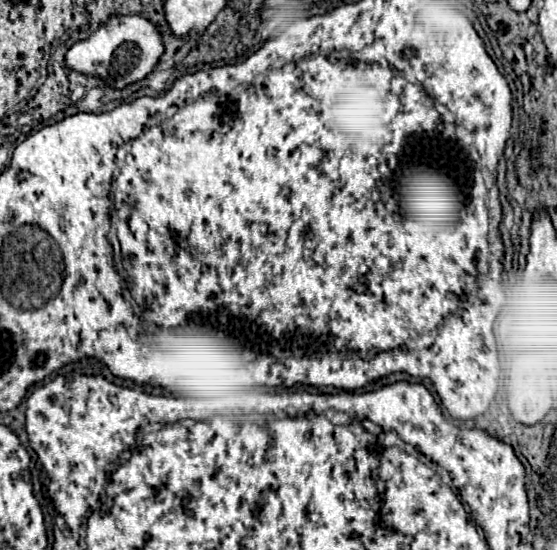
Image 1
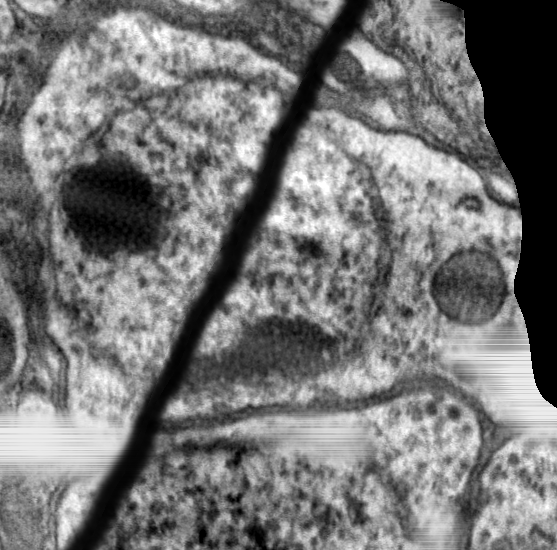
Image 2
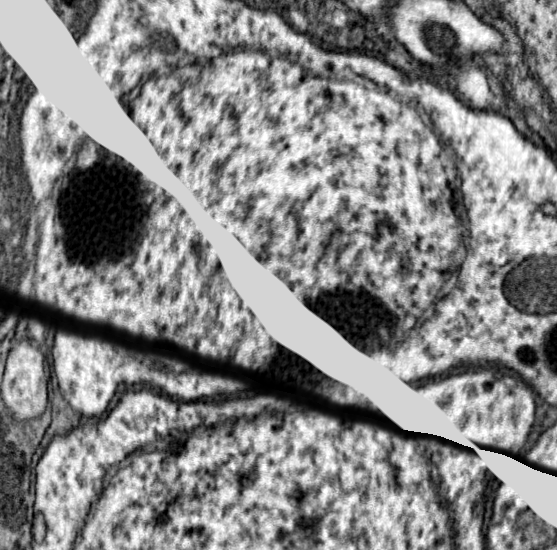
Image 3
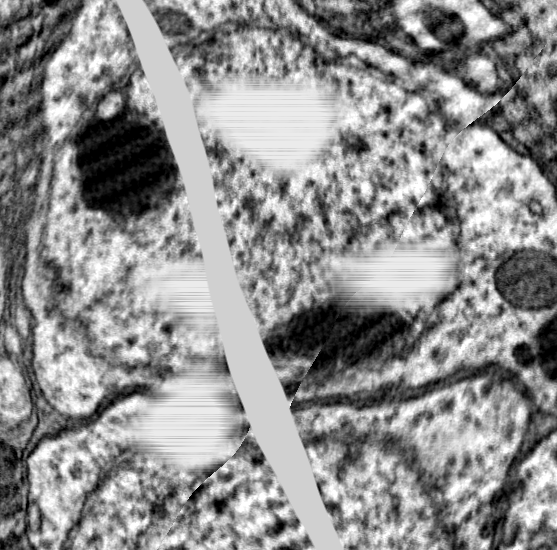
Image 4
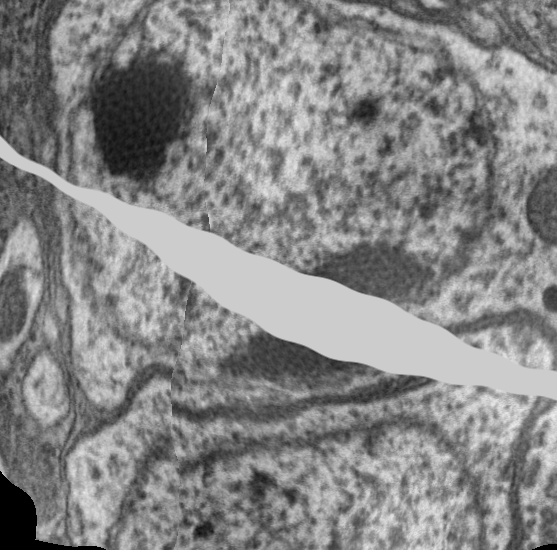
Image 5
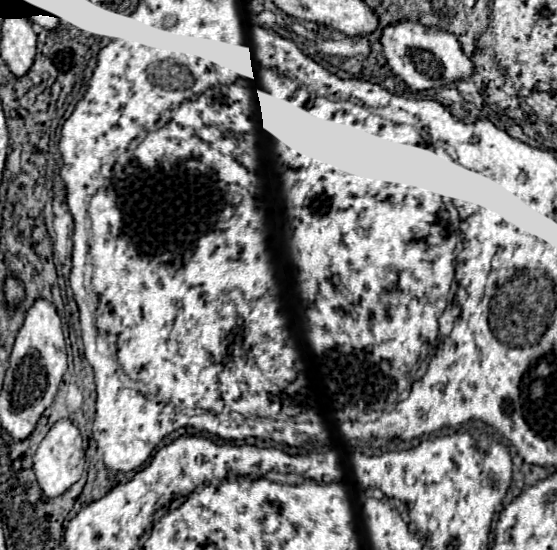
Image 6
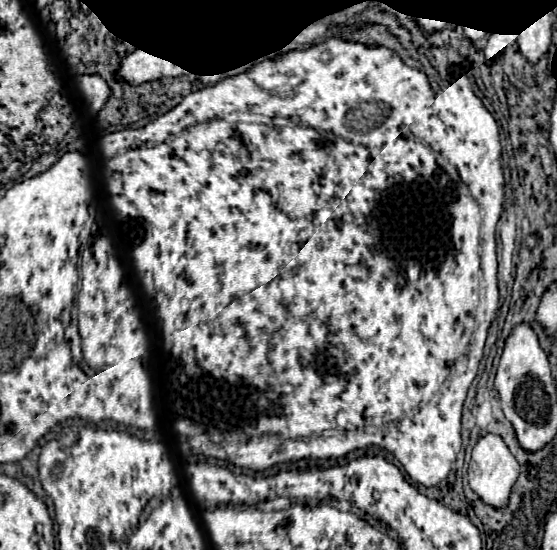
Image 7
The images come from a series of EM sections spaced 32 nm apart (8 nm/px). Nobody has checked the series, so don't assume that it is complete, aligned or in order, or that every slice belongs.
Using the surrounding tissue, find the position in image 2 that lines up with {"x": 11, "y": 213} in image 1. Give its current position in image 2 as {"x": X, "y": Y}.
{"x": 488, "y": 239}

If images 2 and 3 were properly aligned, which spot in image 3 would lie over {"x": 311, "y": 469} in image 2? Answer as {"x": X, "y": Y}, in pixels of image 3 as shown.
{"x": 355, "y": 430}

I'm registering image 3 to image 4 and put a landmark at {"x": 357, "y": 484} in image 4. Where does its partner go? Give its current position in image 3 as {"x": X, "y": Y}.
{"x": 356, "y": 451}

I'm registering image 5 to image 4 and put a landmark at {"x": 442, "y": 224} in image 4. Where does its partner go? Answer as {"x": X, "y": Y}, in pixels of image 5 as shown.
{"x": 475, "y": 149}

